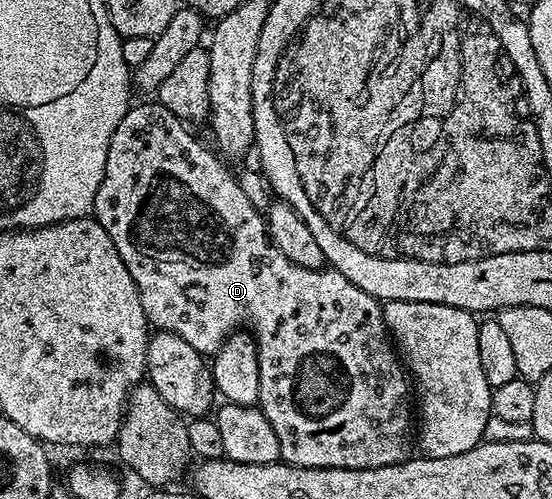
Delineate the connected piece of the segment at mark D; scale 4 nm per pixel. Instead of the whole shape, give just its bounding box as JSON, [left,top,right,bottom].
[92,102,414,470]

